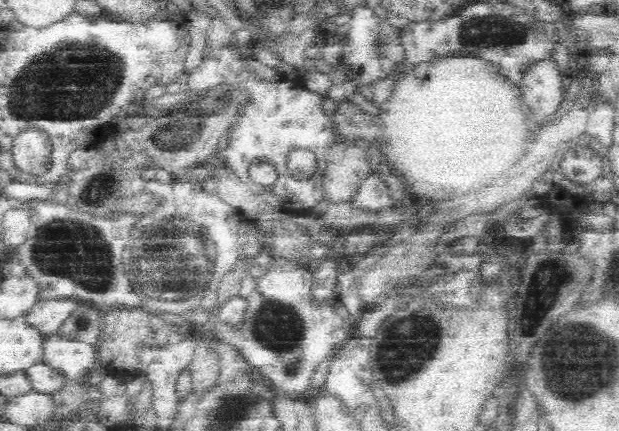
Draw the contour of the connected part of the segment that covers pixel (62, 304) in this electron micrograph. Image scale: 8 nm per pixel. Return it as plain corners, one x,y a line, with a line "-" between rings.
72,299
39,300
26,315
24,320
40,331
42,335
58,334
62,323
77,309

